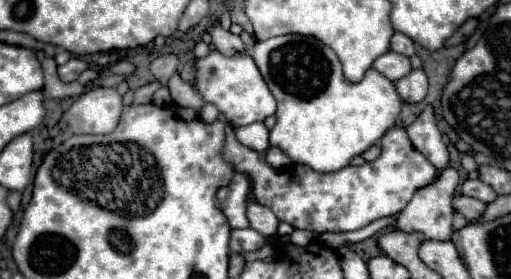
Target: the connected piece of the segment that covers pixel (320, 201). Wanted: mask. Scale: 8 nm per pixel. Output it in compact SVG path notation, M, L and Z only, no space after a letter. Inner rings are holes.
M225 124L225 146L221 156L233 170L249 174L251 190L255 184L255 200L273 210L279 220L289 222L293 228L319 234L359 230L373 220L395 216L409 204L419 188L429 186L437 178L437 168L413 148L403 126L393 126L381 138L381 154L377 160L361 166L345 166L337 172L315 172L305 164L291 164L277 170L267 164L265 154L239 144L231 124Z

